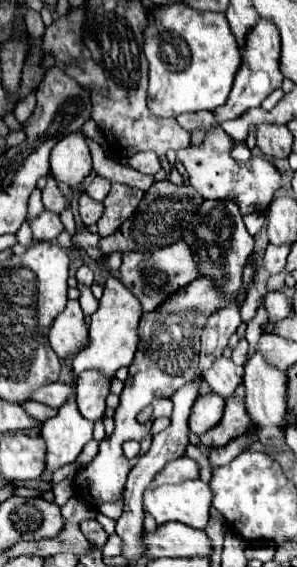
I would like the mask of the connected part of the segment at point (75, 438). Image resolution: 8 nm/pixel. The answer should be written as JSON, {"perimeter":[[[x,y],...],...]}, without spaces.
{"perimeter":[[[76,353],[70,354],[65,364],[73,378],[71,388],[73,394],[69,400],[57,410],[57,416],[43,422],[41,436],[47,444],[47,458],[45,458],[45,472],[55,472],[63,468],[65,464],[75,462],[83,446],[93,438],[93,424],[79,416],[77,404],[75,404],[75,374],[72,370],[72,361]]]}

